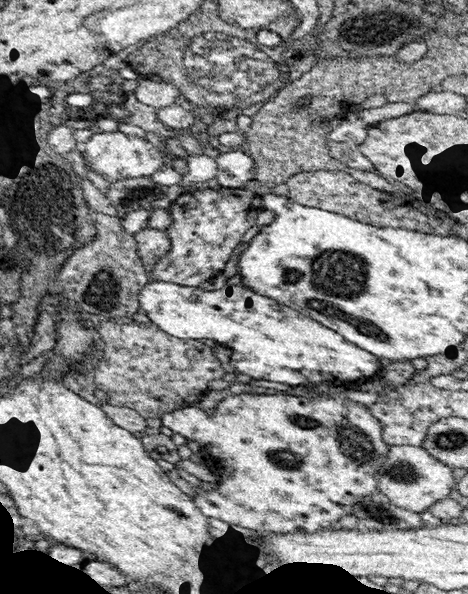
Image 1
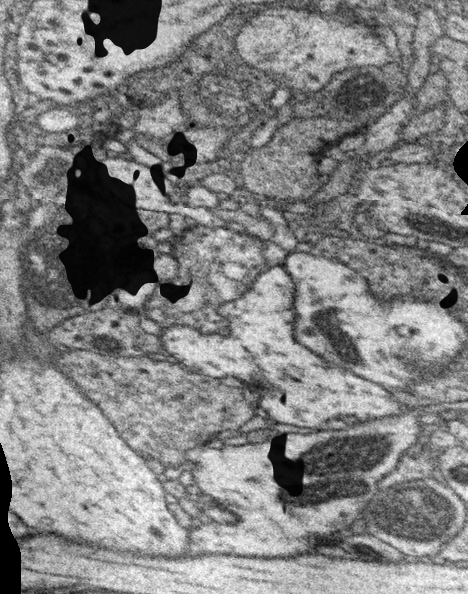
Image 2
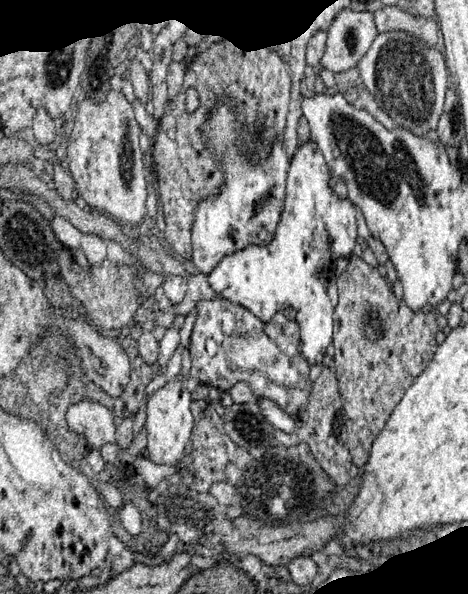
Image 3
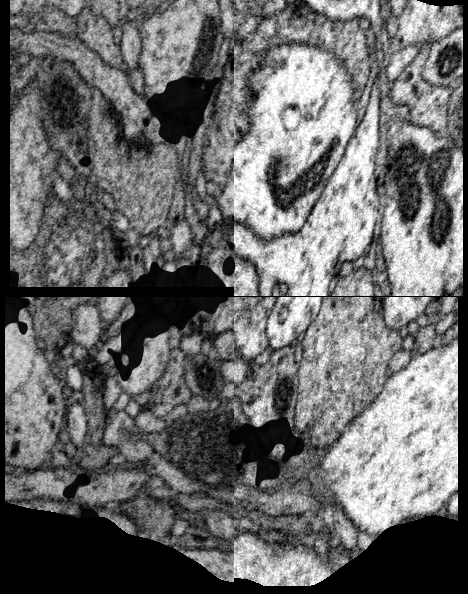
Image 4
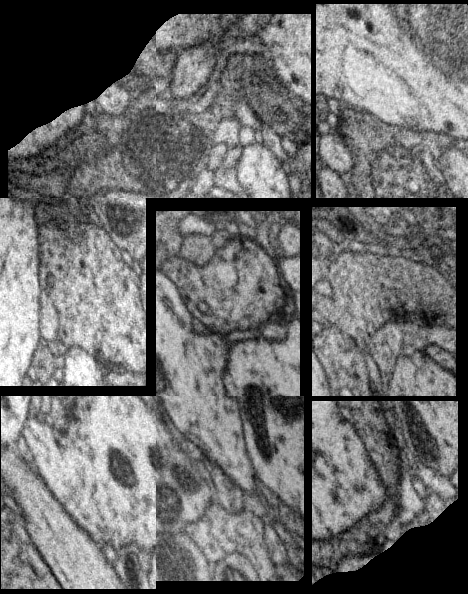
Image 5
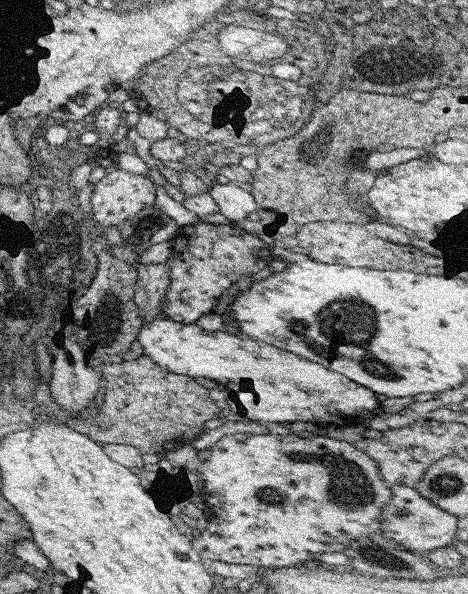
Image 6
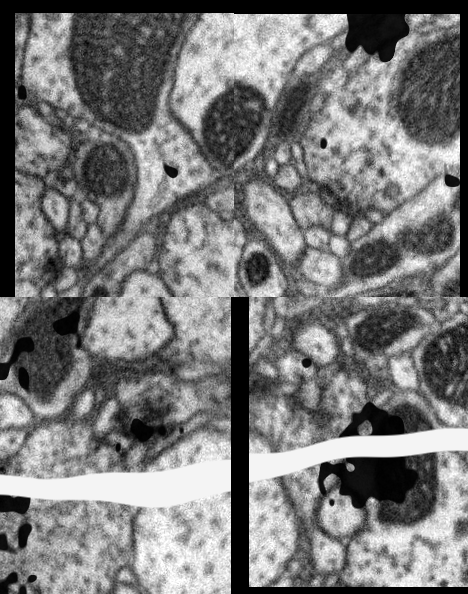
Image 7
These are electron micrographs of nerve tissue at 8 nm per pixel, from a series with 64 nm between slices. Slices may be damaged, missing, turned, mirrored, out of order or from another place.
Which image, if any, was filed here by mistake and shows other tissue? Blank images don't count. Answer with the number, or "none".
7

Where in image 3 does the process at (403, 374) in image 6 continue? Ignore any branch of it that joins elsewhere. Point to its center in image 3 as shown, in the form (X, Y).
(247, 212)

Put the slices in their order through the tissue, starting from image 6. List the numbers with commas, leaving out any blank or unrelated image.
6, 1, 5, 4, 2, 3

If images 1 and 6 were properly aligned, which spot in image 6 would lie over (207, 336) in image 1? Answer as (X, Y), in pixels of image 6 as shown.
(206, 376)

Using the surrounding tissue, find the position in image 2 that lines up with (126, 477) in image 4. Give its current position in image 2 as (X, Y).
(4, 174)

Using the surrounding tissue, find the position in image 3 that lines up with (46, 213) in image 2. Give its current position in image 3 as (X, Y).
(229, 521)

